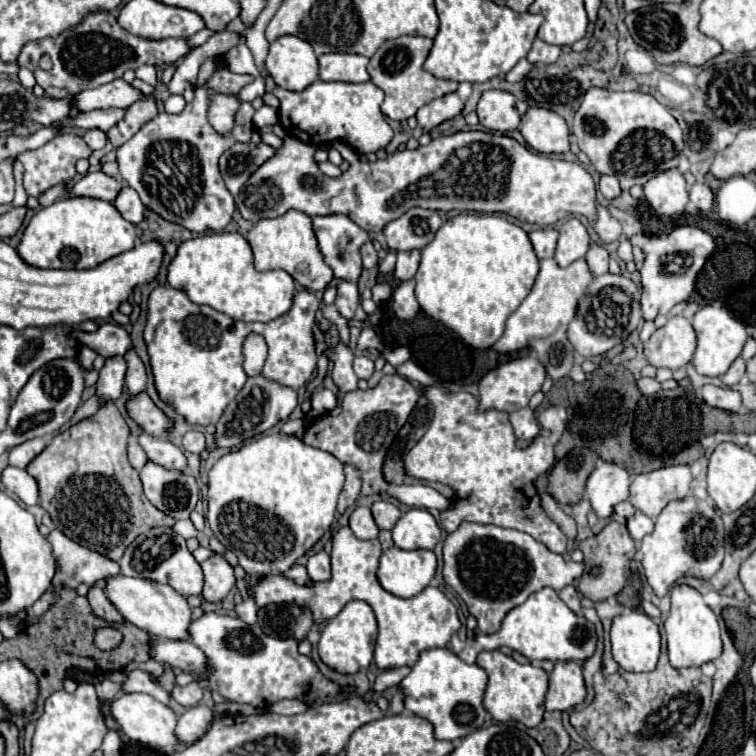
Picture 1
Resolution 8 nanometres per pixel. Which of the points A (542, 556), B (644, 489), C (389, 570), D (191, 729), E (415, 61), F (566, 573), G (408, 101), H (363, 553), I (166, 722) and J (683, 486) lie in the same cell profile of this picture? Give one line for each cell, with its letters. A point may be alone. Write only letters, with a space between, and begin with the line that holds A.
A F
B J
C
D
E G
H
I

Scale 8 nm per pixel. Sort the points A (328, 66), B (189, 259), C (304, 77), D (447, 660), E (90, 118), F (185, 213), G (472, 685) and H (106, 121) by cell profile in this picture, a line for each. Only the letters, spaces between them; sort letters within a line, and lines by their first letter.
A
B
C
D G
E H
F

